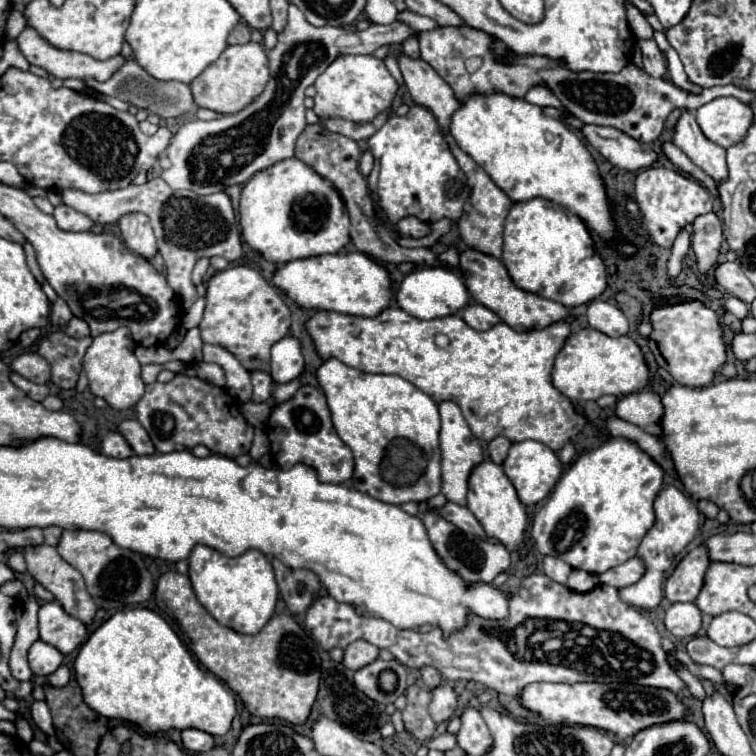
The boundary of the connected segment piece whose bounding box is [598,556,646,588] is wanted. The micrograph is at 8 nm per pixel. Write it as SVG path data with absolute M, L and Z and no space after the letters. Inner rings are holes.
M636 556L616 568L610 568L608 572L600 574L598 578L602 584L610 584L614 588L624 588L624 586L636 584L644 574L646 574L646 564Z

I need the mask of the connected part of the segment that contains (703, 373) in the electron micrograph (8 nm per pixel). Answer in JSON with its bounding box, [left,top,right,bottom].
[650,302,726,388]

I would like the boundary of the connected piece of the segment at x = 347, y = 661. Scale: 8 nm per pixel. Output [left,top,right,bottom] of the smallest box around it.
[342,640,378,670]

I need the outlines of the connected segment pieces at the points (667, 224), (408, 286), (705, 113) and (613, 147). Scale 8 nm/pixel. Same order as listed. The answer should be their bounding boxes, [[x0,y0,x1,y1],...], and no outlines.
[[634,166,712,248],[396,268,470,320],[696,98,754,148],[582,124,660,170]]

